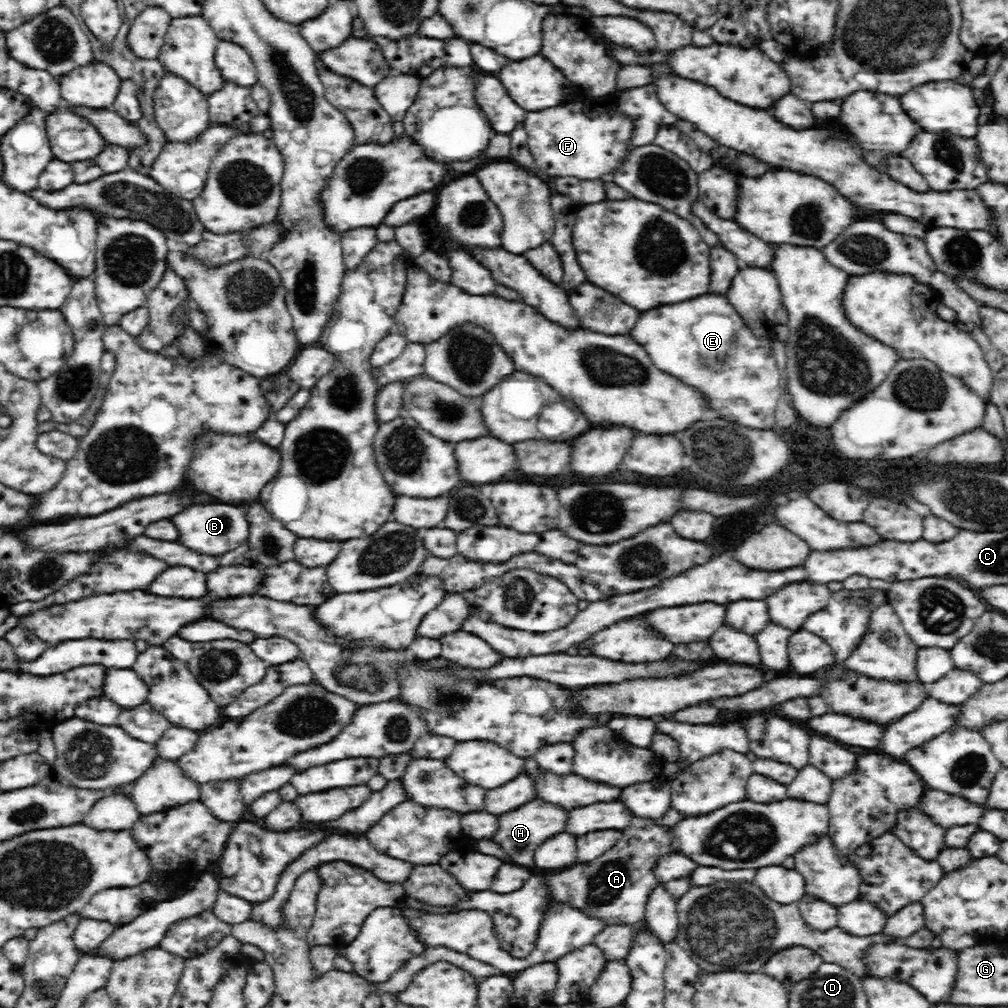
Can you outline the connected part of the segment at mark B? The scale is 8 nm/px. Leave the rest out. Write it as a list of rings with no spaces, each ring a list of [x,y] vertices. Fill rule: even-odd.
[[[206,504],[206,506],[188,506],[180,514],[170,518],[178,530],[182,530],[182,538],[178,538],[180,544],[186,548],[208,554],[208,556],[220,556],[224,552],[230,552],[242,544],[246,544],[249,537],[248,520],[245,510],[230,506],[230,504]]]

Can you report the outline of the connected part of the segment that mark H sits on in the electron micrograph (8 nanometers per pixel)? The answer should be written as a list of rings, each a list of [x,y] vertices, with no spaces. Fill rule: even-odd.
[[[535,799],[534,802],[528,802],[520,808],[516,808],[514,812],[502,814],[498,816],[498,832],[494,836],[494,842],[502,846],[502,850],[508,852],[508,862],[512,858],[514,864],[520,866],[534,866],[534,850],[548,838],[556,836],[558,832],[564,830],[564,822],[566,822],[566,810],[548,804],[544,800]]]

